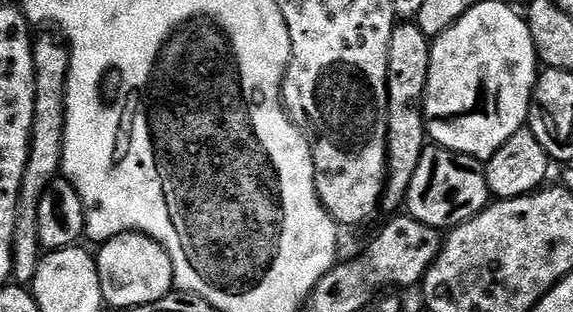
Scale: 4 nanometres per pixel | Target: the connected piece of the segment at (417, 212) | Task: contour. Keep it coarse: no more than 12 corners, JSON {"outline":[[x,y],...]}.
{"outline":[[424,150],[405,211],[426,228],[460,227],[488,207],[486,178]]}

